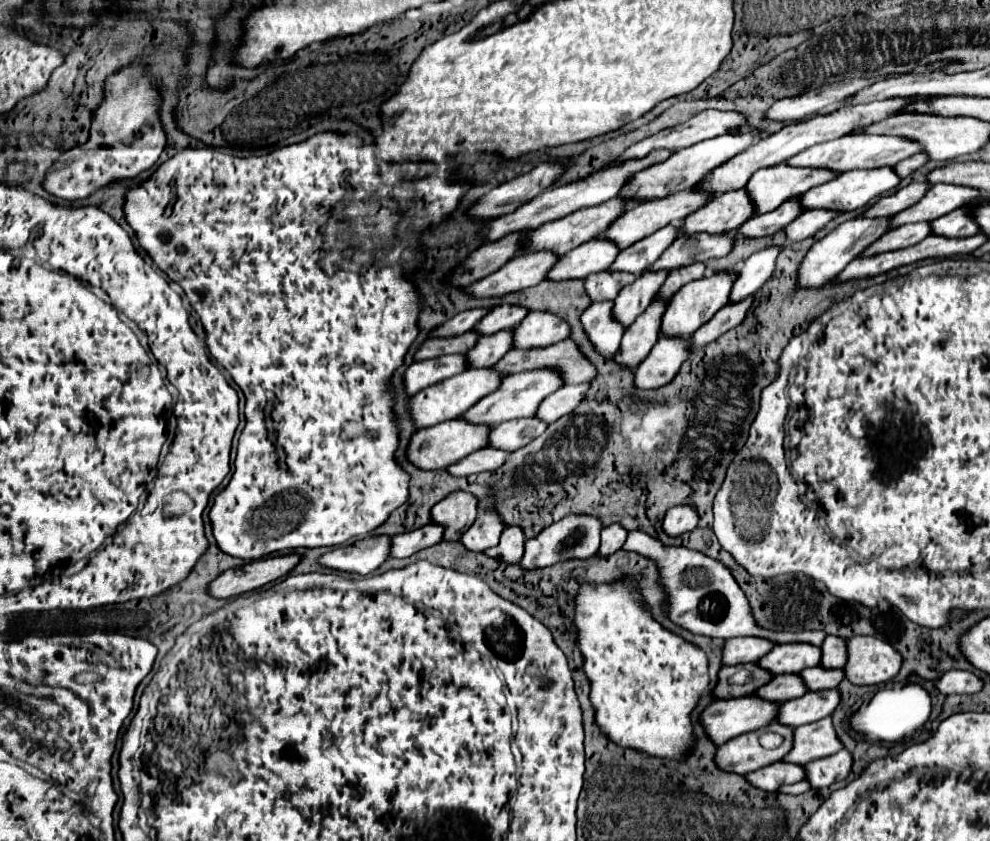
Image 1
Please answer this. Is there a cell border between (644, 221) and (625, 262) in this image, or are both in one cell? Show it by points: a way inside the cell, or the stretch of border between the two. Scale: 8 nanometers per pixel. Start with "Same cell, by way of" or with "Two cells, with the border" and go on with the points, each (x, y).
Two cells, with the border (620, 251), (633, 247), (633, 244), (636, 244), (639, 240), (644, 240), (647, 236), (654, 234), (666, 225), (678, 225)

